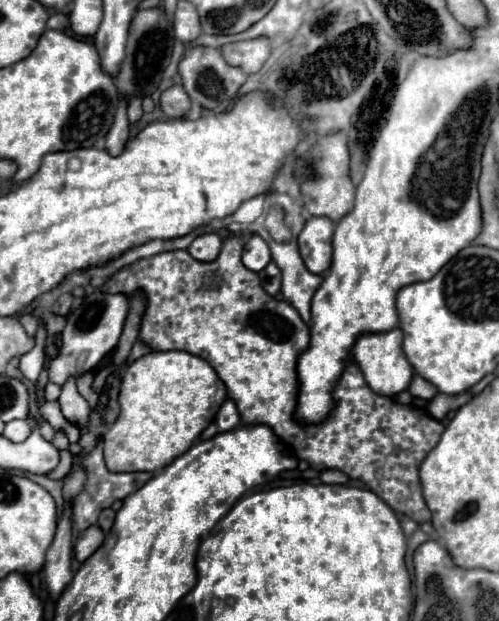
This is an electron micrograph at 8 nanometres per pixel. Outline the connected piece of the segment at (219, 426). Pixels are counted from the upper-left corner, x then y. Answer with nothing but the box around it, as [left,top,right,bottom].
[201,400,241,440]

